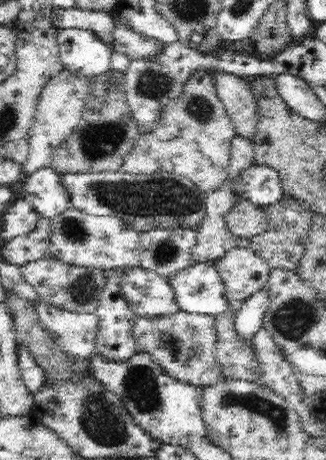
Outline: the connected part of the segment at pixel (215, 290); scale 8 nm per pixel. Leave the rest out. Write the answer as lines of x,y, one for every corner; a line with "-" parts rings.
212,263
194,265
182,268
180,272
172,274
166,278
168,285
174,292
174,298
178,311
208,314
216,316
220,312
226,311
226,301
224,298
224,285
216,273

